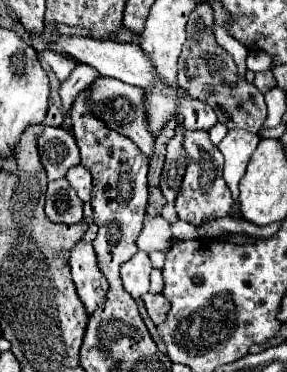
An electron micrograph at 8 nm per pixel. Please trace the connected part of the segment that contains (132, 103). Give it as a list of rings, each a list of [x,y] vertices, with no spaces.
[[[100,77],[98,81],[94,81],[94,93],[92,93],[92,105],[90,105],[90,111],[100,117],[110,129],[126,135],[128,139],[132,139],[138,149],[150,159],[152,153],[154,153],[154,141],[156,137],[150,133],[150,125],[146,121],[146,103],[142,101],[142,91],[144,89],[138,89],[138,87],[132,87],[132,85],[126,85],[118,79],[110,79],[110,77]]]

